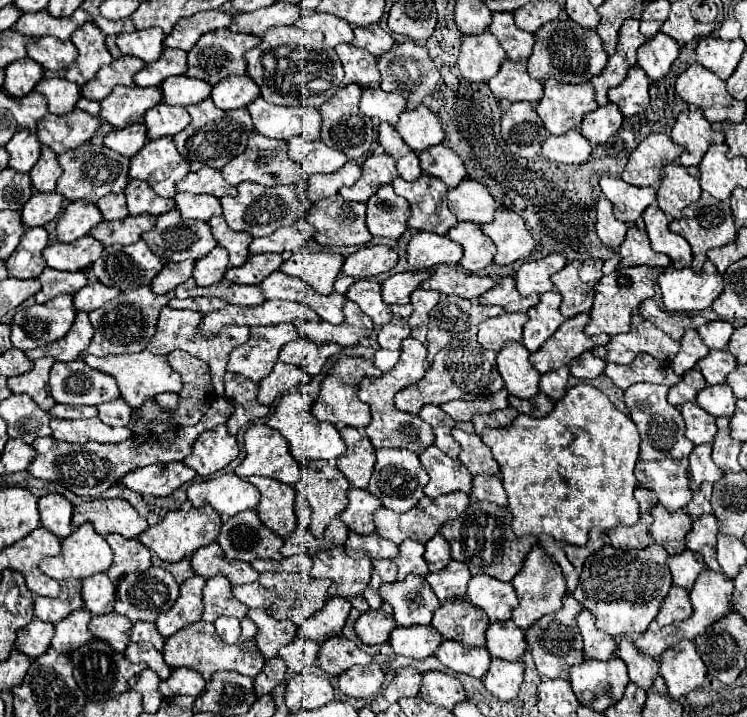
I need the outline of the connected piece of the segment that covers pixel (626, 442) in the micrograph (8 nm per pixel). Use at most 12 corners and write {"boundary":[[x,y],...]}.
{"boundary":[[576,384],[484,428],[512,530],[638,518],[638,428]]}

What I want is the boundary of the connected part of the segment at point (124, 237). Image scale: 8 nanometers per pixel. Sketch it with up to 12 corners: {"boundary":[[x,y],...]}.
{"boundary":[[154,216],[100,222],[90,236],[110,244],[134,244],[152,230]]}

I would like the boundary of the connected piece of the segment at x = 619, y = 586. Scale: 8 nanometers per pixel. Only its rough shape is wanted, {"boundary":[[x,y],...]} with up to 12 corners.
{"boundary":[[660,544],[602,546],[574,598],[614,638],[642,634],[672,586]]}

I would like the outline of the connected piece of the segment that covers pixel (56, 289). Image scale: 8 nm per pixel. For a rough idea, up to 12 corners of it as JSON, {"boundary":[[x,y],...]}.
{"boundary":[[44,268],[38,304],[86,286],[84,272]]}

